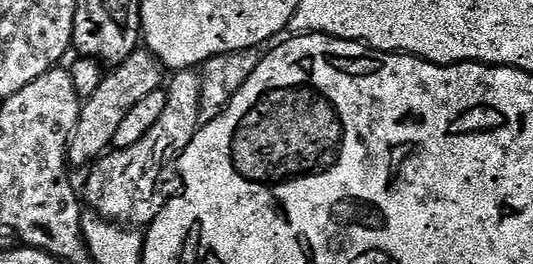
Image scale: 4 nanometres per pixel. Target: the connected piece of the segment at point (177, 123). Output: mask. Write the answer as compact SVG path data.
M177 70L169 78L165 93L167 95L165 110L162 111L161 118L154 123L150 131L146 131L143 139L138 139L138 143L134 143L134 147L113 148L87 170L87 173L89 172L88 182L85 183L84 189L82 185L82 197L87 208L95 216L111 221L114 225L147 227L164 210L170 198L176 196L178 192L176 176L180 157L186 151L186 147L190 147L190 143L201 125L201 81L199 72L197 70Z

